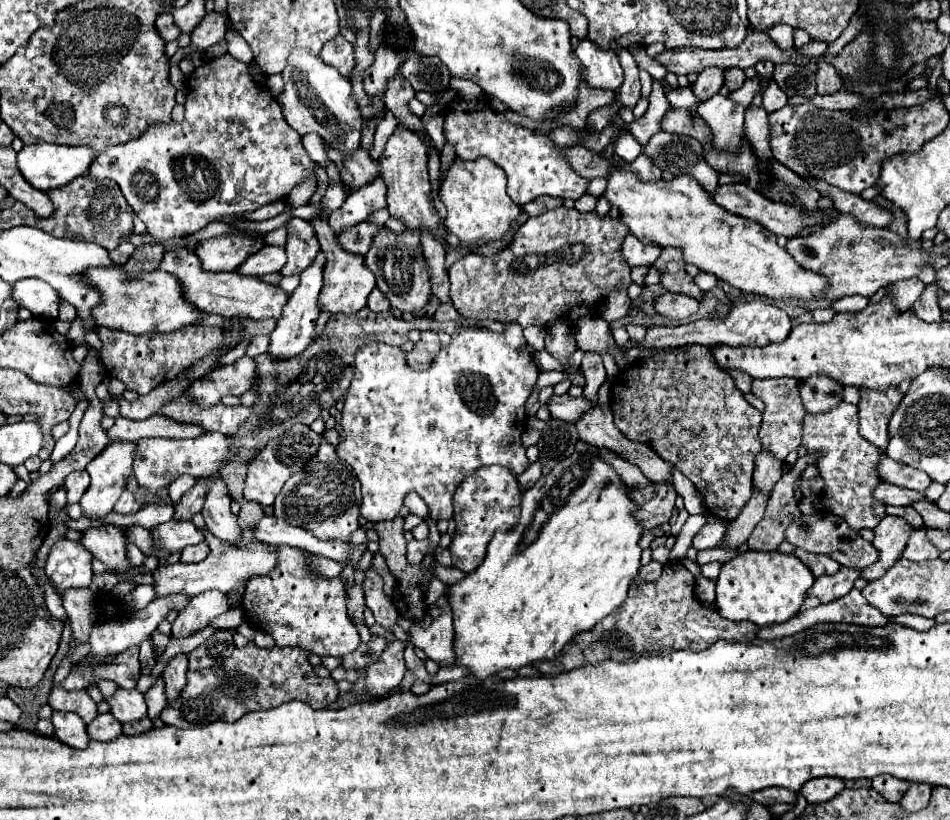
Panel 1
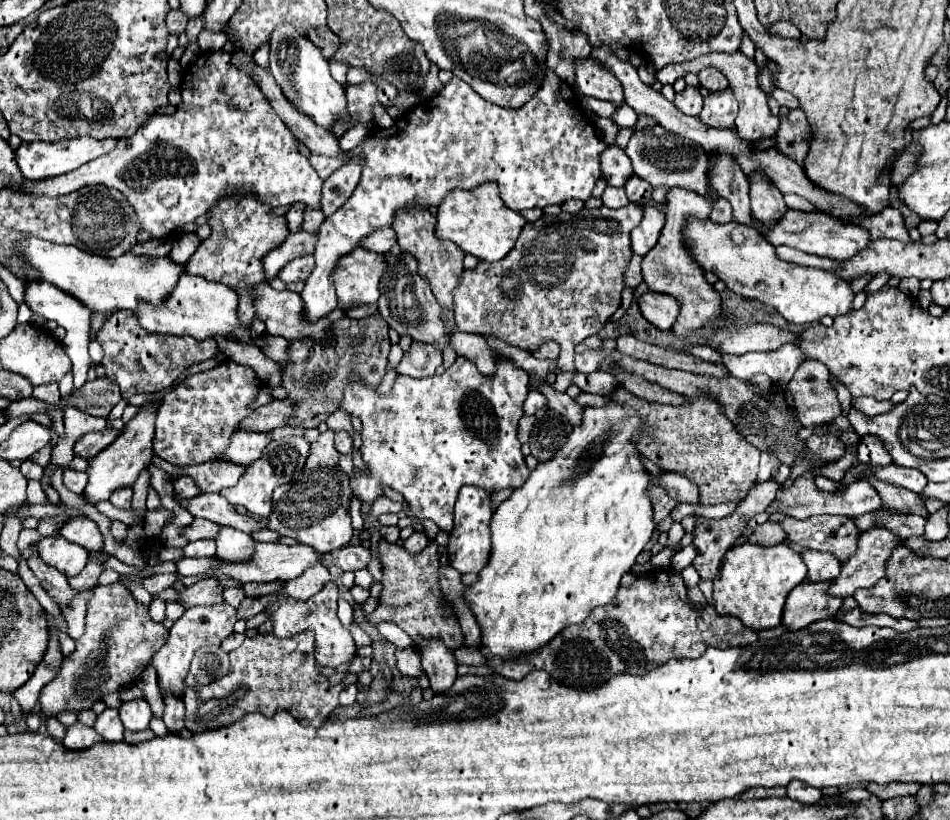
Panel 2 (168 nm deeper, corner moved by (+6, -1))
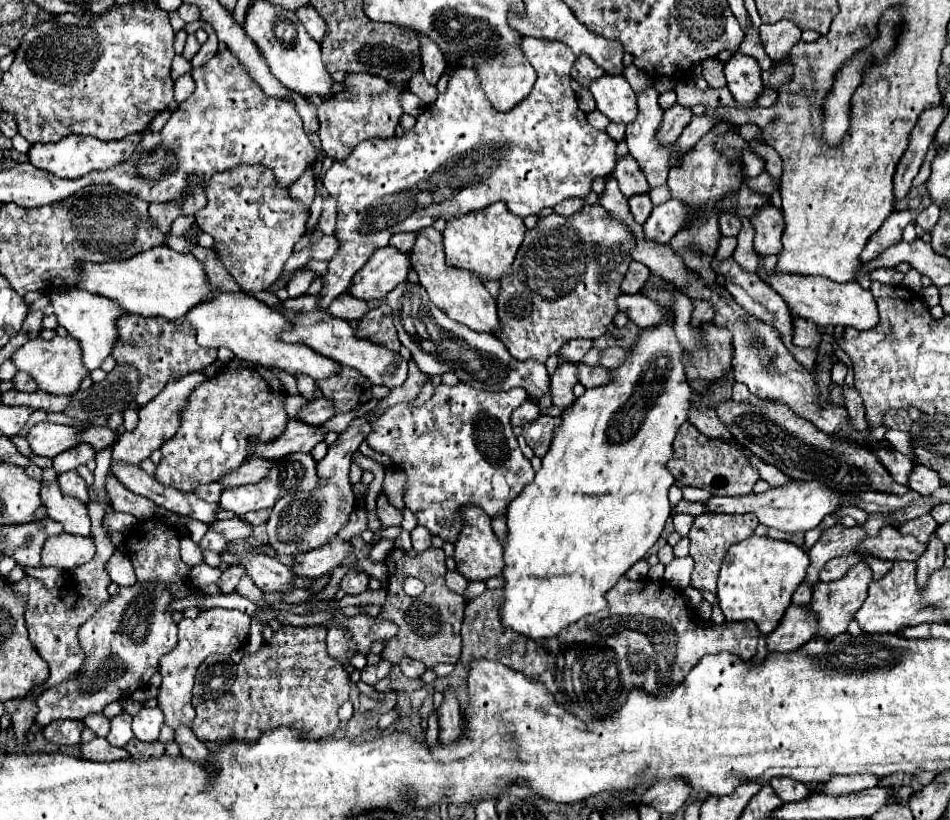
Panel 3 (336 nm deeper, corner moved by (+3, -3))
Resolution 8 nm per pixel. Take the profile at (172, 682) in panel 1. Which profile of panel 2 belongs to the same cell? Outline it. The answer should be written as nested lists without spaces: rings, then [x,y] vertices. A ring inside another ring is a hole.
[[[164,699],[166,711],[164,711],[164,723],[172,733],[180,733],[184,729],[184,703],[182,699]]]

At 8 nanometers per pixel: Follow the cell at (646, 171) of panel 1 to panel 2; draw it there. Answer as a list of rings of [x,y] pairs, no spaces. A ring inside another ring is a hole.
[[[636,175],[630,177],[630,181],[626,181],[626,197],[630,203],[636,203],[636,205],[644,205],[650,201],[650,193],[652,193],[652,187],[644,181],[644,179],[638,179]]]

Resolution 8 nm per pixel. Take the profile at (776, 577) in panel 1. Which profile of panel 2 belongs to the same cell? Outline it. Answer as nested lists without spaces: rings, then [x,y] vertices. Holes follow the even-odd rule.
[[[754,543],[734,545],[722,561],[714,579],[714,607],[720,615],[740,619],[746,627],[756,631],[772,629],[782,623],[782,609],[788,593],[806,579],[806,565],[802,557],[786,543],[762,547]]]

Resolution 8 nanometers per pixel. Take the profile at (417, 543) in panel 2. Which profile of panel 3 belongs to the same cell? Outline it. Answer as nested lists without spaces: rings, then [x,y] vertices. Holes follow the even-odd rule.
[[[415,527],[413,531],[411,531],[411,543],[413,543],[413,549],[417,551],[417,553],[421,553],[421,551],[425,551],[425,549],[429,549],[431,547],[431,533],[425,529],[425,527]]]

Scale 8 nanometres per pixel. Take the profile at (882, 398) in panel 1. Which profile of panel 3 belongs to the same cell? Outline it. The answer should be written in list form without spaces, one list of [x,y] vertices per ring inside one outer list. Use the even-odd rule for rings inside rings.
[[[871,449],[871,451],[877,453],[879,461],[885,465],[885,469],[889,469],[891,477],[897,483],[907,485],[907,475],[913,469],[913,461],[907,455],[899,453],[897,449]]]

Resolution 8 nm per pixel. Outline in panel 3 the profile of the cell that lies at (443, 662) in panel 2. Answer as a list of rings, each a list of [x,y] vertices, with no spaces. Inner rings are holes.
[[[443,689],[443,703],[437,709],[439,717],[439,737],[449,743],[461,735],[461,707],[451,689]]]

